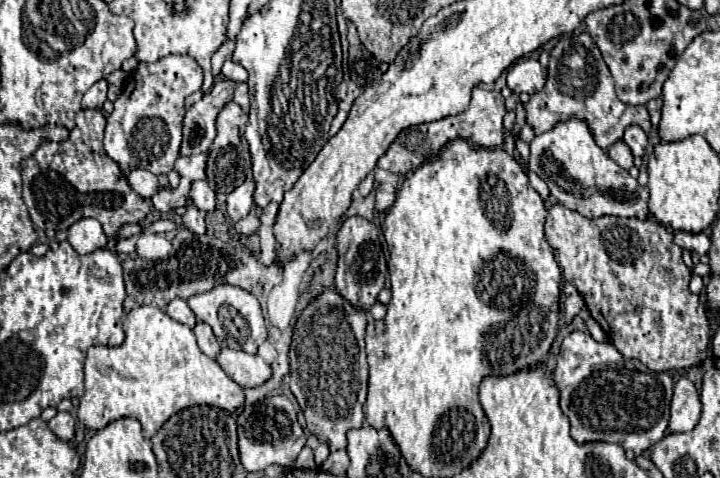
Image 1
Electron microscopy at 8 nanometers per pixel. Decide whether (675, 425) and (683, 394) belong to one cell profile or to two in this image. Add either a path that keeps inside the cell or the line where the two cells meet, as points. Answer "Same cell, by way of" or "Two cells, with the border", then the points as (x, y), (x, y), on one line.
Same cell, by way of (673, 412)

